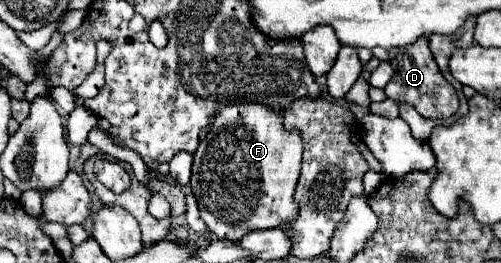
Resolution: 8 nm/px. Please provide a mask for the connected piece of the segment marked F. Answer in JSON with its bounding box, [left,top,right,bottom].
[192,104,302,242]

